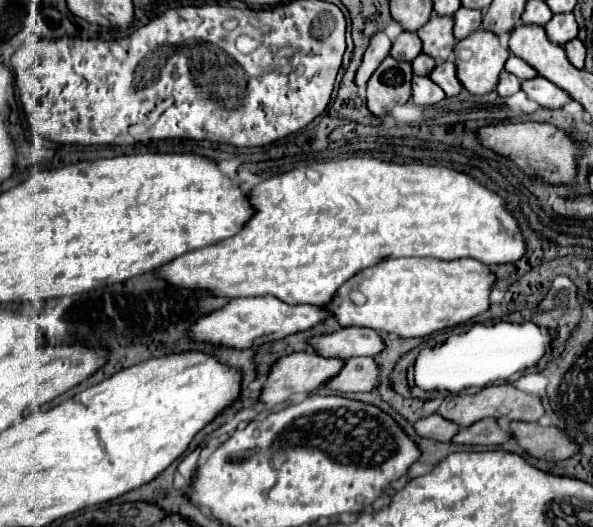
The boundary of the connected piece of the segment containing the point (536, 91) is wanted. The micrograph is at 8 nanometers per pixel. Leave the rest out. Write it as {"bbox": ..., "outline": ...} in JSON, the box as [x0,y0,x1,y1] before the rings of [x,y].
{"bbox":[521,77,571,109],"outline":[[[543,77],[521,81],[521,89],[527,93],[529,99],[533,99],[537,105],[545,109],[559,109],[571,101],[571,97],[563,93],[563,89],[555,87],[551,81]]]}

